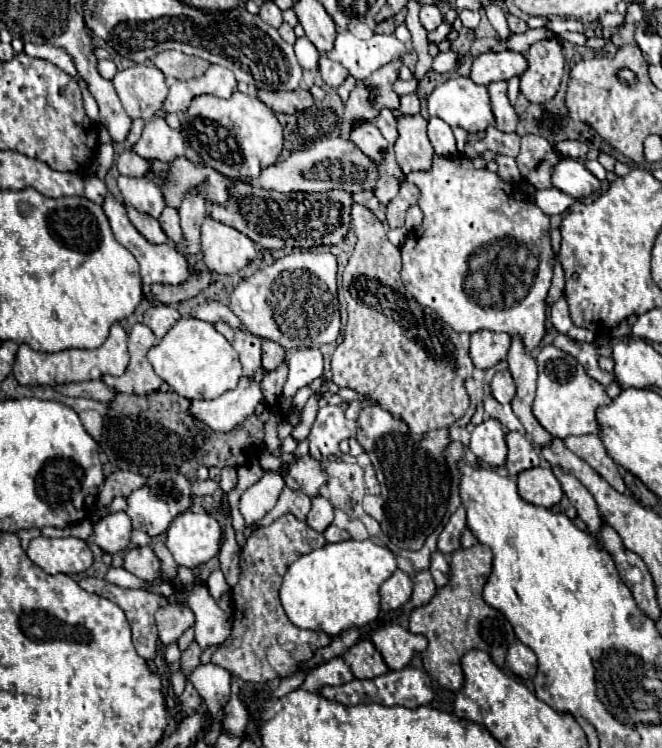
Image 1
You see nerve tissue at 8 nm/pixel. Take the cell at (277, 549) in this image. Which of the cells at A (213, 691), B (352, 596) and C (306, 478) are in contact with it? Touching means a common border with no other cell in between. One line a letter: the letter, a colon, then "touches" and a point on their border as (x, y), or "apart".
A: touches (221, 667)
B: touches (283, 606)
C: apart

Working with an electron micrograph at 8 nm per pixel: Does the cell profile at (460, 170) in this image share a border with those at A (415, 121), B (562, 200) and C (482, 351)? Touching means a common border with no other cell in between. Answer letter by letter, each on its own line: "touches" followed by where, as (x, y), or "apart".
A: touches (421, 169)
B: touches (539, 207)
C: touches (493, 331)

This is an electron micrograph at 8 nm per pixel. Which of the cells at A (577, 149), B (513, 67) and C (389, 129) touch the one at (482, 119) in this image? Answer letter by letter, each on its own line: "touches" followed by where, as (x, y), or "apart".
A: apart
B: touches (476, 83)
C: apart

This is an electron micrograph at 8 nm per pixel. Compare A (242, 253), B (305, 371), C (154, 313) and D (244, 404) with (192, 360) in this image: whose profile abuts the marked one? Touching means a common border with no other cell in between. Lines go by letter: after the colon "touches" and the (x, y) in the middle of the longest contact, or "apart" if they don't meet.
A: apart
B: apart
C: touches (171, 327)
D: touches (218, 395)

